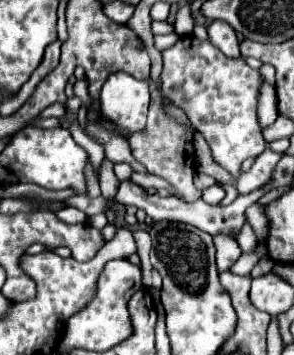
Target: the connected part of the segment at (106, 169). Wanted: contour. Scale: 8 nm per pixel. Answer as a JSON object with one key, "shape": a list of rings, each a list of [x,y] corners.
{"shape":[[[104,160],[102,166],[100,166],[100,190],[102,190],[102,198],[112,200],[116,190],[118,190],[118,184],[120,184],[120,180],[112,172],[112,162]]]}

